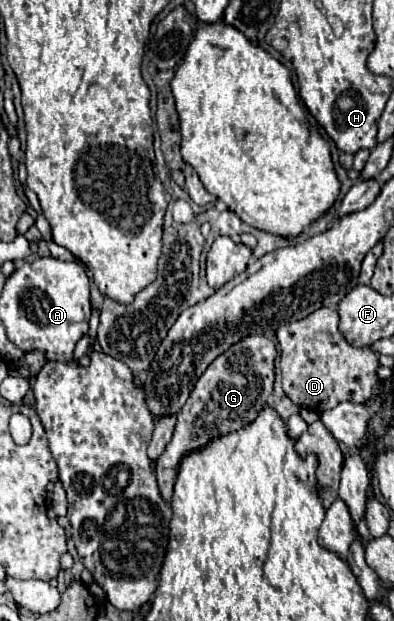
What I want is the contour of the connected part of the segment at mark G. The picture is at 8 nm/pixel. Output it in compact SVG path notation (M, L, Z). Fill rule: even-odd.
M251 334L245 336L241 342L233 344L221 356L217 356L203 372L203 376L197 380L187 404L177 414L175 434L157 462L157 486L161 498L167 504L173 494L173 480L177 474L179 460L187 452L205 446L209 440L221 434L235 432L257 418L259 410L265 406L265 402L271 398L273 392L275 358L277 358L275 342L267 336Z

